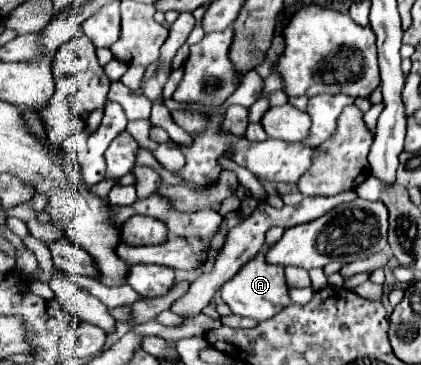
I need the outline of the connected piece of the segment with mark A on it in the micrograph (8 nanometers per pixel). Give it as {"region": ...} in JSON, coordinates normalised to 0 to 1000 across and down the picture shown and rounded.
{"region":[[[632,674],[627,685],[618,685],[594,718],[584,718],[551,767],[542,767],[527,789],[523,789],[523,811],[527,822],[546,838],[546,849],[565,866],[584,866],[584,871],[603,871],[613,882],[646,871],[660,849],[670,849],[679,833],[689,833],[684,816],[684,784],[675,767],[675,729],[665,723],[637,723],[632,718],[632,690],[641,674]]]}

